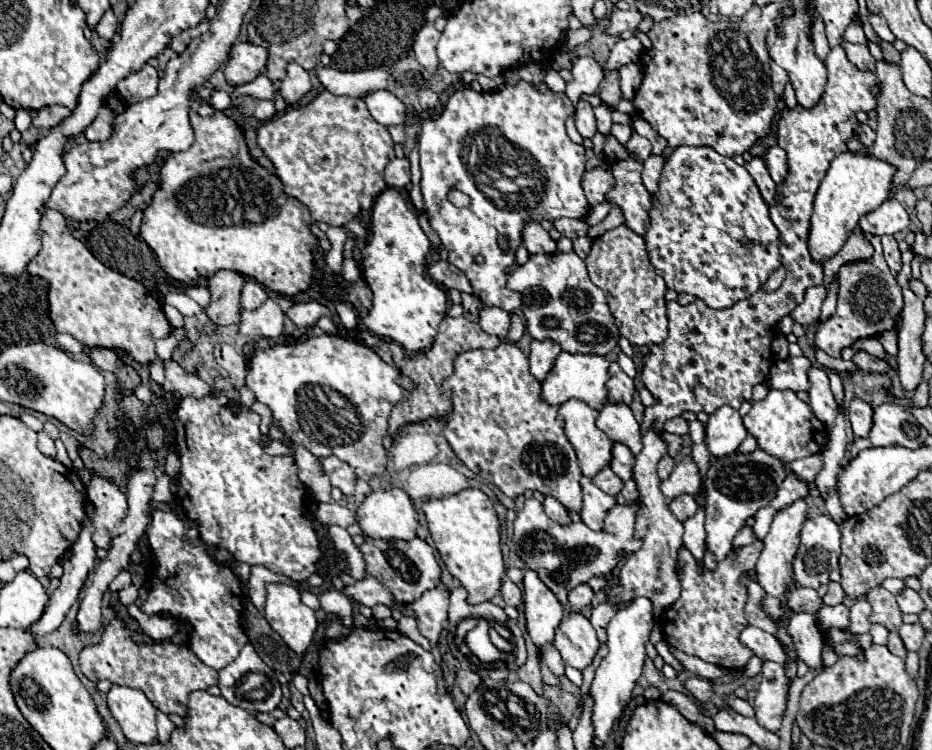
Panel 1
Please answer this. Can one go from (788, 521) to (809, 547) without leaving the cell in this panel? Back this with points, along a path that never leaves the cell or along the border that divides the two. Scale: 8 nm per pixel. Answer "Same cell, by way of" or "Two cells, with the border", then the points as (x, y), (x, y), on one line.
Two cells, with the border (792, 586), (792, 564), (794, 561), (794, 556), (797, 554), (797, 549), (800, 545), (800, 532), (807, 518)

